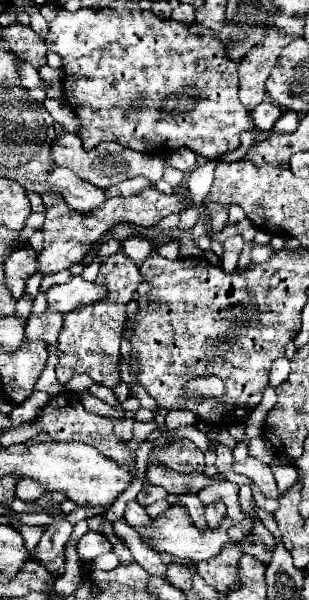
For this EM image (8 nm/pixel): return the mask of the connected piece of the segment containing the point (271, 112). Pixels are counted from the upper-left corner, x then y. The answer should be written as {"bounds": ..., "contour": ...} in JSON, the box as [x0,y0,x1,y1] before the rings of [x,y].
{"bounds":[252,102,282,130],"contour":[[[262,102],[262,104],[258,104],[252,110],[252,116],[254,116],[256,128],[270,130],[274,126],[274,122],[282,116],[282,110],[276,104],[272,104],[272,102]]]}

